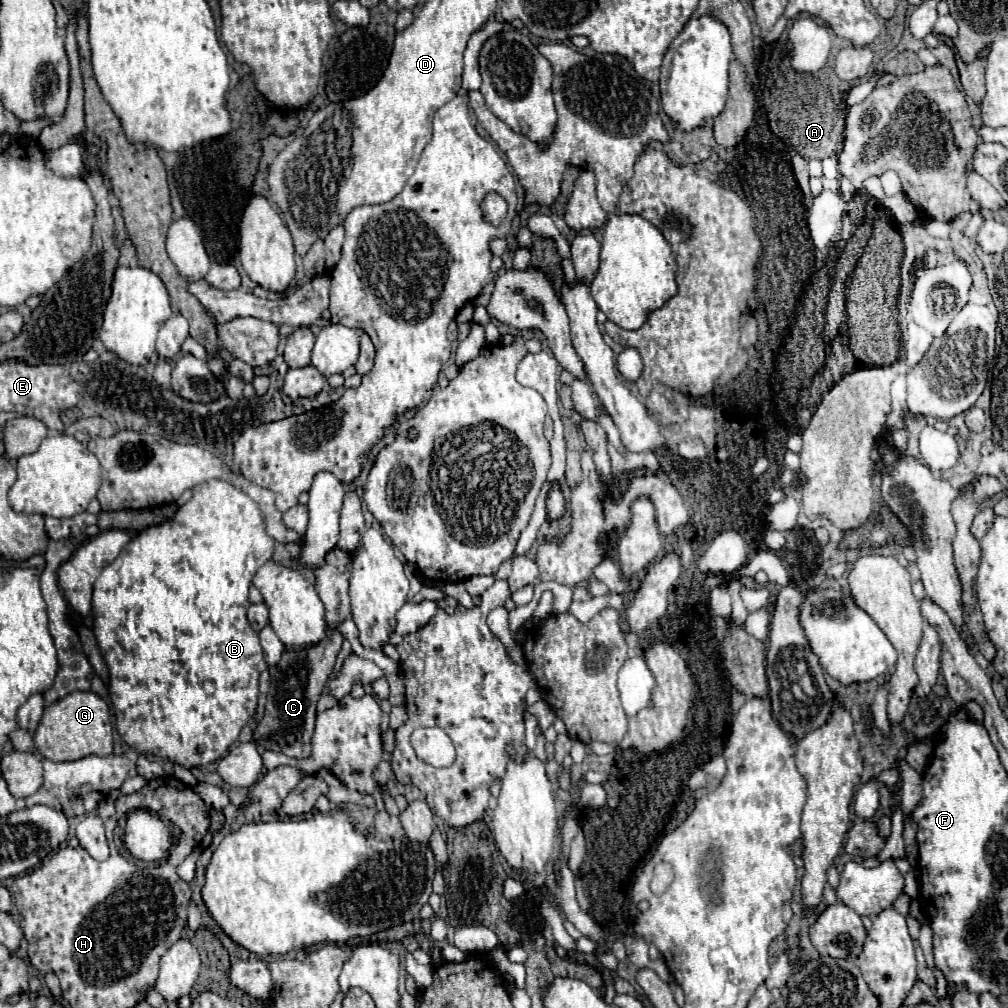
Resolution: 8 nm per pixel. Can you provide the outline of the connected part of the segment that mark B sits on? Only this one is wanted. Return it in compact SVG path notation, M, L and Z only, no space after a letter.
M208 480L198 484L192 490L192 498L174 514L174 518L166 520L164 524L144 528L136 538L132 538L124 546L120 556L102 570L102 574L94 584L94 596L92 596L94 634L98 640L100 652L110 668L110 700L114 704L116 728L122 740L130 748L134 748L140 754L166 758L184 768L194 768L194 766L206 766L210 762L220 760L228 752L230 744L236 742L242 726L254 716L254 710L258 706L258 678L264 670L268 670L258 632L248 624L246 610L250 606L248 588L252 584L252 578L258 572L258 568L272 558L272 554L274 554L274 540L266 532L266 522L264 522L264 514L260 512L260 506L230 482Z

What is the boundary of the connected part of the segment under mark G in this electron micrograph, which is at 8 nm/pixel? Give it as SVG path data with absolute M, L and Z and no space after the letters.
M72 692L50 704L44 710L40 726L34 734L36 750L54 762L62 760L78 760L90 754L110 756L112 754L112 724L110 724L110 708L108 704L94 692Z

